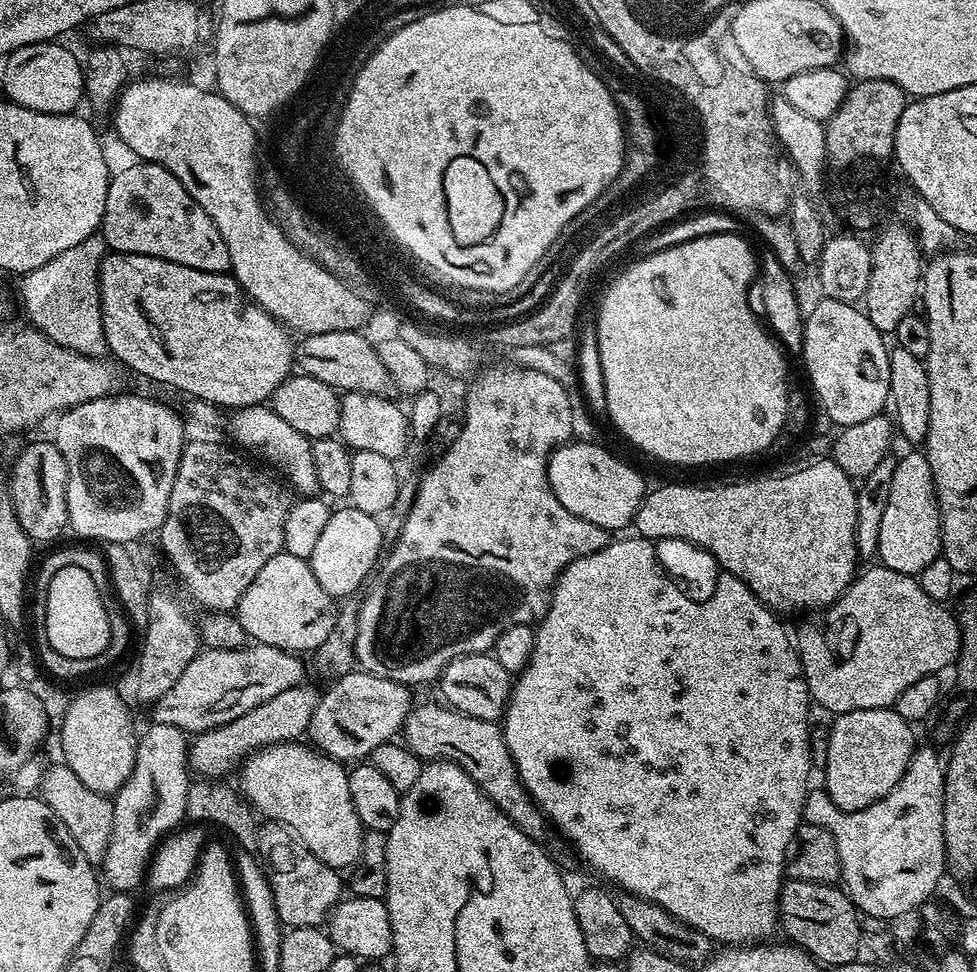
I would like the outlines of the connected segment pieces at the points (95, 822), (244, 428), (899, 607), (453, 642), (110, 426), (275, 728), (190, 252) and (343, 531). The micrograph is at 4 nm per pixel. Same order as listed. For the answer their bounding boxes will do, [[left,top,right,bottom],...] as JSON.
[[38,762,114,866],[228,404,319,497],[794,564,960,715],[356,366,610,686],[54,394,186,546],[188,683,322,778],[102,162,232,273],[310,506,384,598]]

